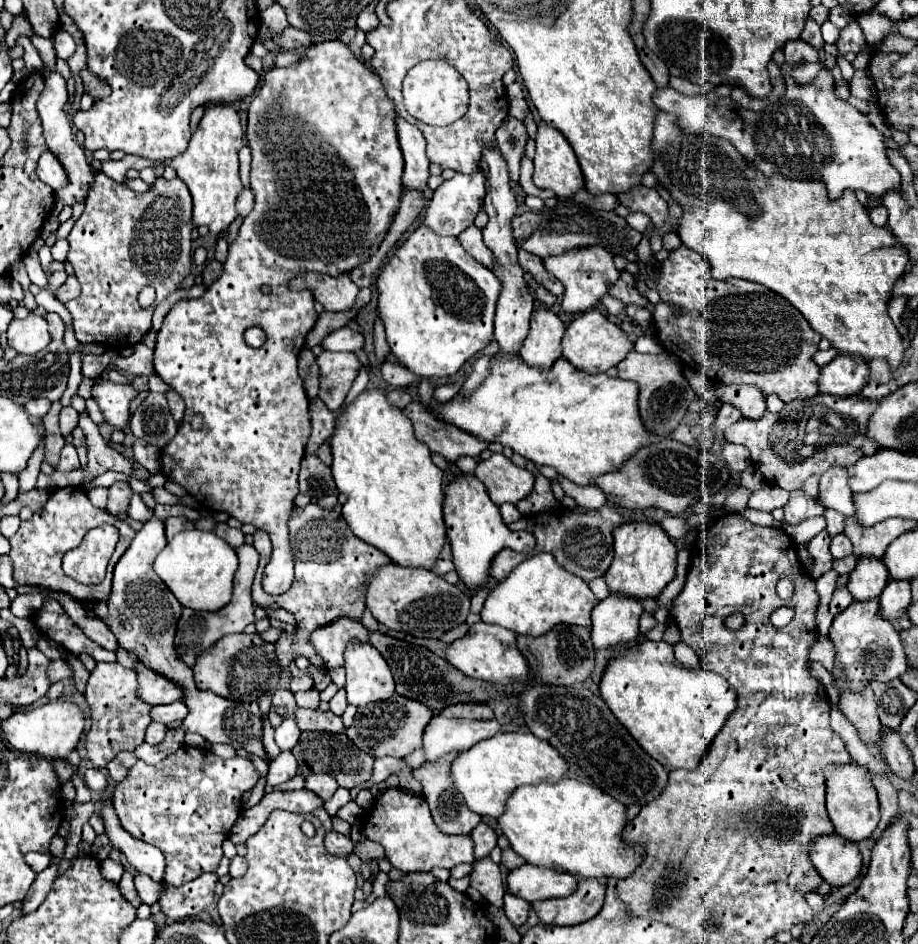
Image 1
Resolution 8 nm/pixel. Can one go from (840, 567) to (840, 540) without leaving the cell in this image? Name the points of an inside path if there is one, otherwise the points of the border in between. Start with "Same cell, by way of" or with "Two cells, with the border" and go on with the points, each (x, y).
Two cells, with the border (834, 559), (842, 559), (843, 557), (848, 557), (849, 555), (853, 554)

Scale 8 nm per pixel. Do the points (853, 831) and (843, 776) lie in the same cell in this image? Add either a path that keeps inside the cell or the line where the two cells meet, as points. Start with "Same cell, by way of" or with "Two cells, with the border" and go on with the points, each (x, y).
Same cell, by way of (852, 831)

